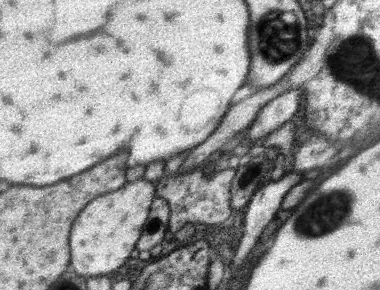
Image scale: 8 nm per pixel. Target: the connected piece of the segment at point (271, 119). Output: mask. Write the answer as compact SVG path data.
M295 86L294 89L284 92L262 107L253 124L245 130L248 138L256 141L263 139L273 130L290 121L300 108L302 94L304 91L299 86Z

